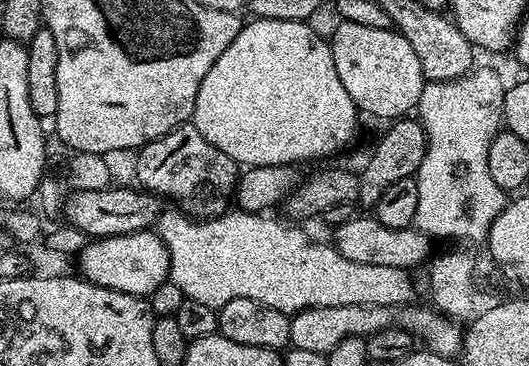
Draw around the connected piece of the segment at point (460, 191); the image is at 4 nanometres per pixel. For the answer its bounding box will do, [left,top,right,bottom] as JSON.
[415,69,507,240]

